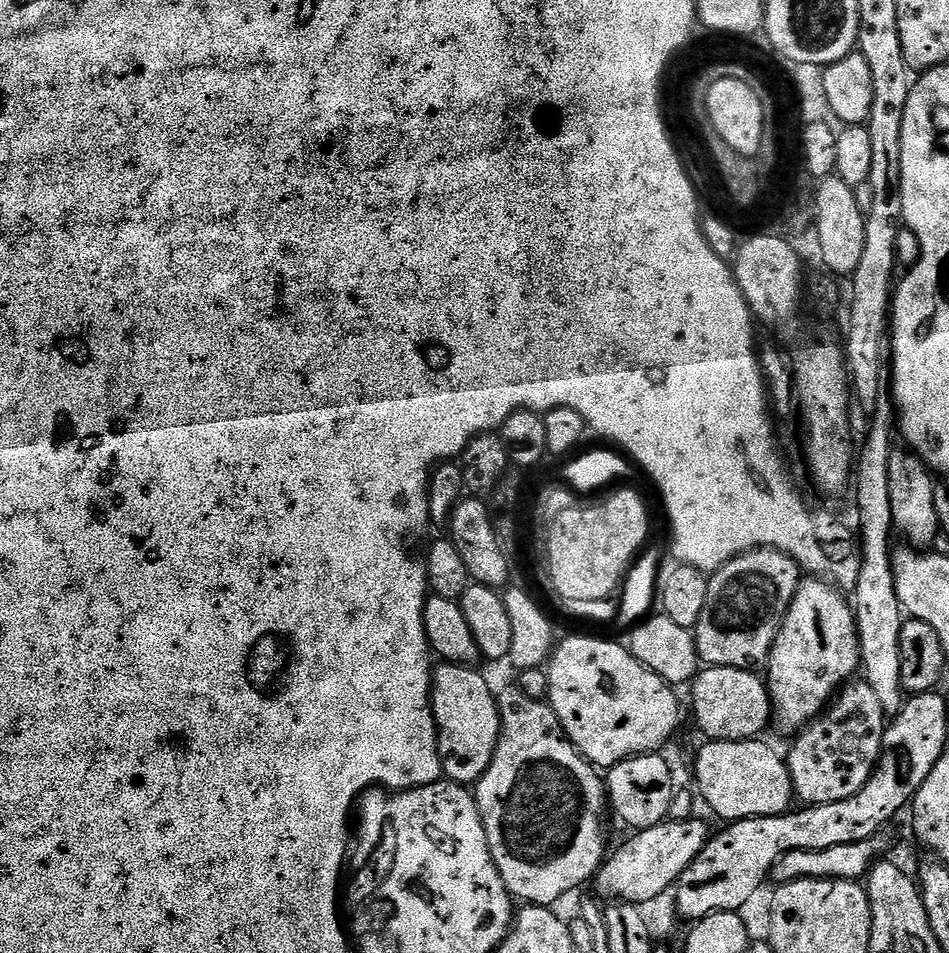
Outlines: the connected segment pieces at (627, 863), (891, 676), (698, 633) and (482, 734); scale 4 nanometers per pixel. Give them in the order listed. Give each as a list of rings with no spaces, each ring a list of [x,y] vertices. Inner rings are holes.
[[[699,818],[690,820],[663,820],[658,826],[639,829],[600,865],[594,877],[594,885],[604,896],[612,896],[613,901],[640,904],[669,891],[676,881],[702,854],[708,844],[710,831]]]
[[[890,392],[879,393],[875,406],[870,410],[870,428],[864,446],[856,460],[856,473],[854,476],[854,488],[856,484],[856,502],[858,504],[858,542],[861,546],[862,570],[859,571],[858,582],[852,589],[852,605],[855,614],[856,633],[859,634],[860,661],[864,681],[872,688],[885,713],[894,714],[899,711],[904,701],[904,691],[901,686],[901,626],[904,621],[904,611],[898,602],[897,591],[894,590],[894,578],[892,568],[892,545],[890,536],[894,534],[893,510],[890,507],[889,488],[889,458],[894,447],[892,441],[896,430],[897,412],[895,400]]]
[[[756,548],[752,552],[743,552],[723,564],[708,576],[706,606],[702,606],[702,618],[698,618],[694,629],[697,657],[705,665],[714,668],[763,669],[767,665],[780,623],[788,613],[790,602],[801,583],[801,568],[786,553],[773,548]]]
[[[441,663],[432,673],[432,713],[436,719],[436,741],[440,747],[443,775],[463,786],[475,785],[490,766],[500,737],[500,705],[498,698],[486,686],[482,672],[466,664]]]

